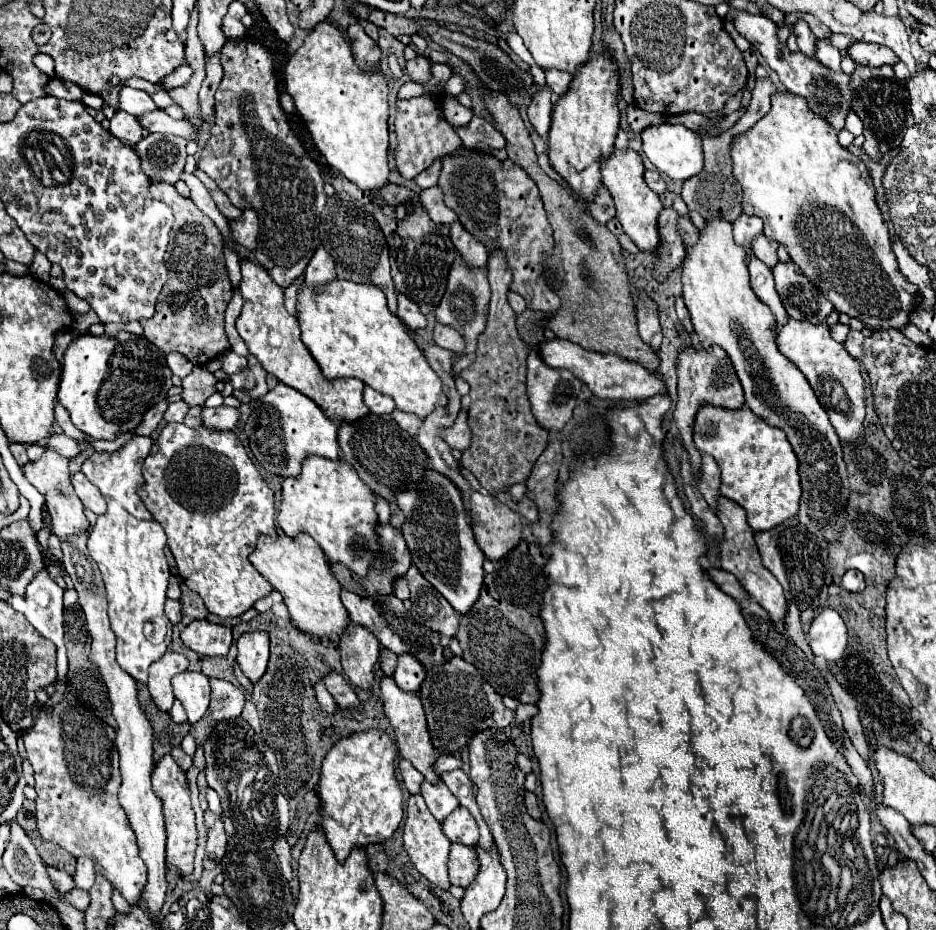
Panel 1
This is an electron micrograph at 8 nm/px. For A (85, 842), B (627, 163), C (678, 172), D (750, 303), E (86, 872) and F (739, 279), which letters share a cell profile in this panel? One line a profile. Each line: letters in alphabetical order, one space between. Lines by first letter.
A
B
C
D F
E

